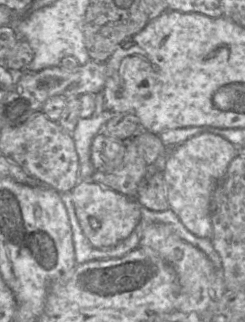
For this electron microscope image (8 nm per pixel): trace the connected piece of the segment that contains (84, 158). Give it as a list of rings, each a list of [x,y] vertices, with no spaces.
[[[103,91],[95,94],[95,110],[88,118],[79,118],[71,136],[79,159],[79,179],[90,180],[96,171],[91,162],[91,144],[94,137],[106,125],[103,116],[104,95]]]

